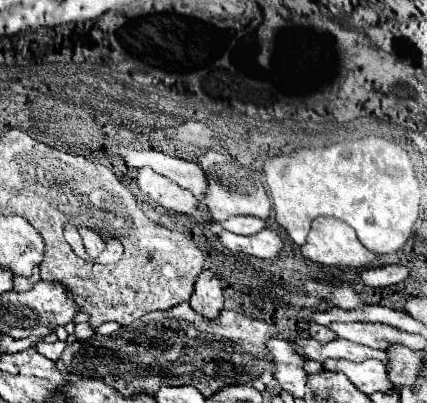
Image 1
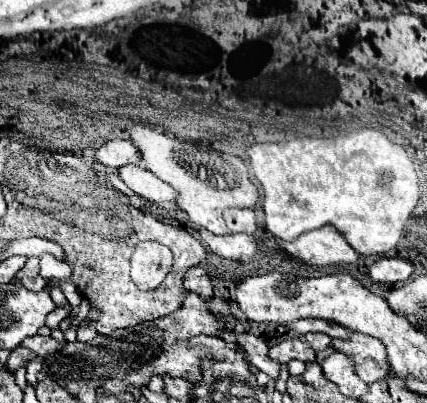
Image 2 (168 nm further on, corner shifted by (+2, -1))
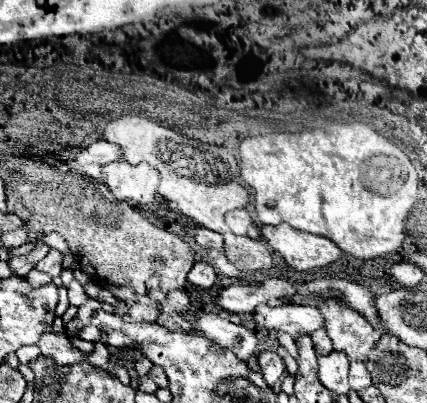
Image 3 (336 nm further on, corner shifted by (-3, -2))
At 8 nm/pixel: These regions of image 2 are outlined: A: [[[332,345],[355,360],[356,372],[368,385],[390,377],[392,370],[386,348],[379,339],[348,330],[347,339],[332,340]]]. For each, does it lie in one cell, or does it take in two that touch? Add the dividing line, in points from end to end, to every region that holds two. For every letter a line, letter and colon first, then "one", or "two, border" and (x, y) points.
A: one

